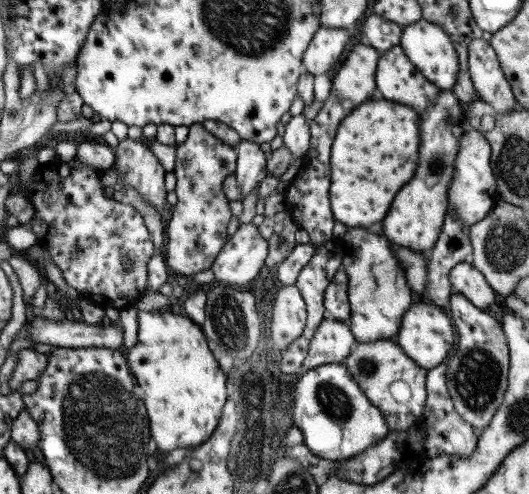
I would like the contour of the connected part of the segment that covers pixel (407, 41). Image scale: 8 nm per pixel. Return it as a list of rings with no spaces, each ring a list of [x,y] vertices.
[[[419,19],[402,26],[399,46],[407,59],[415,65],[415,69],[419,69],[419,73],[425,76],[427,81],[439,89],[452,89],[458,72],[458,57],[452,41],[449,41],[447,34],[438,25]]]

